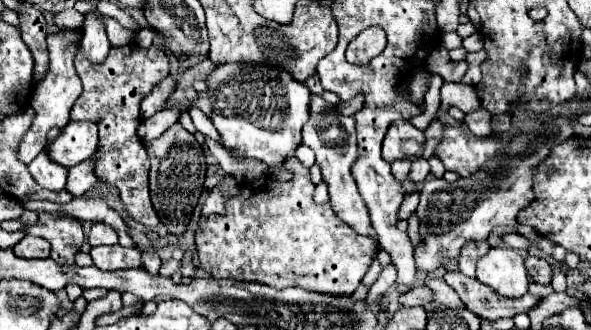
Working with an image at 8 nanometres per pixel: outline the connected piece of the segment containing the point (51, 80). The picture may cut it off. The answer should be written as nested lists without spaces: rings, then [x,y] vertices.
[[[60,30],[56,34],[48,34],[50,68],[48,68],[44,82],[40,82],[40,86],[36,86],[34,100],[32,100],[32,108],[36,110],[36,118],[18,146],[18,160],[24,164],[30,164],[46,148],[46,144],[48,144],[46,134],[50,128],[54,128],[54,126],[64,128],[68,124],[70,108],[74,106],[76,98],[82,94],[82,82],[74,70],[76,50],[80,50],[80,30]]]

